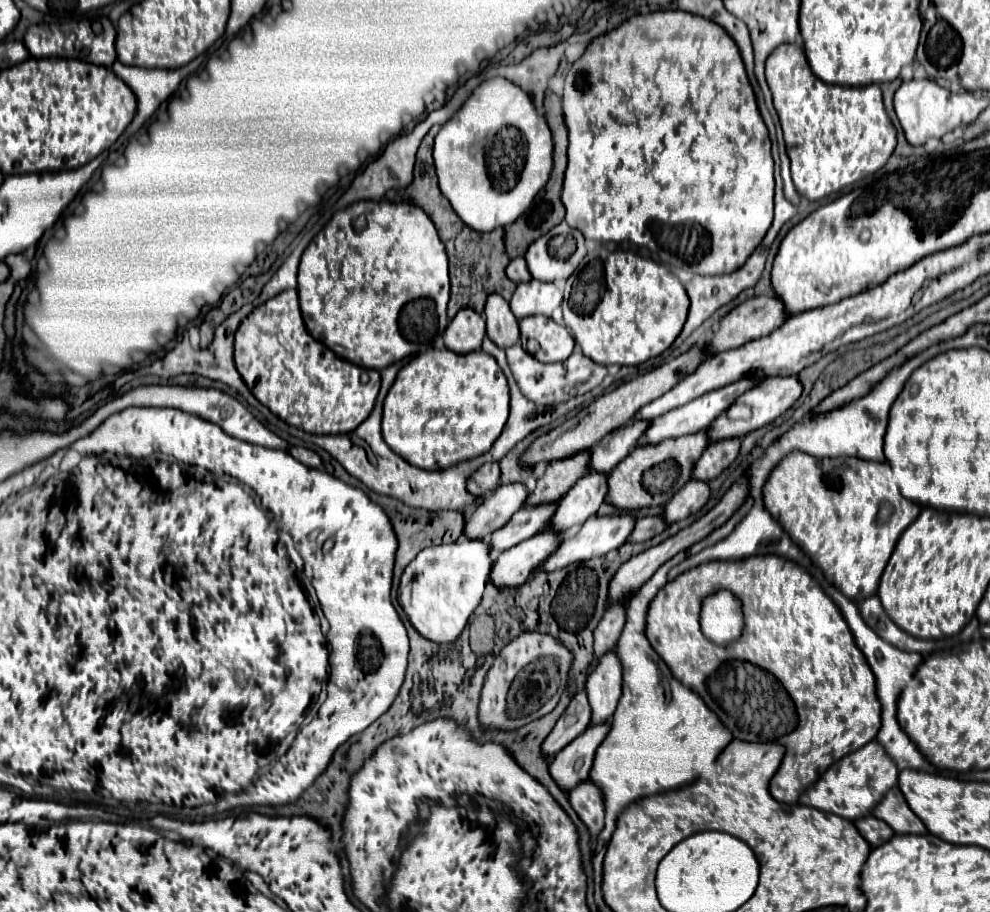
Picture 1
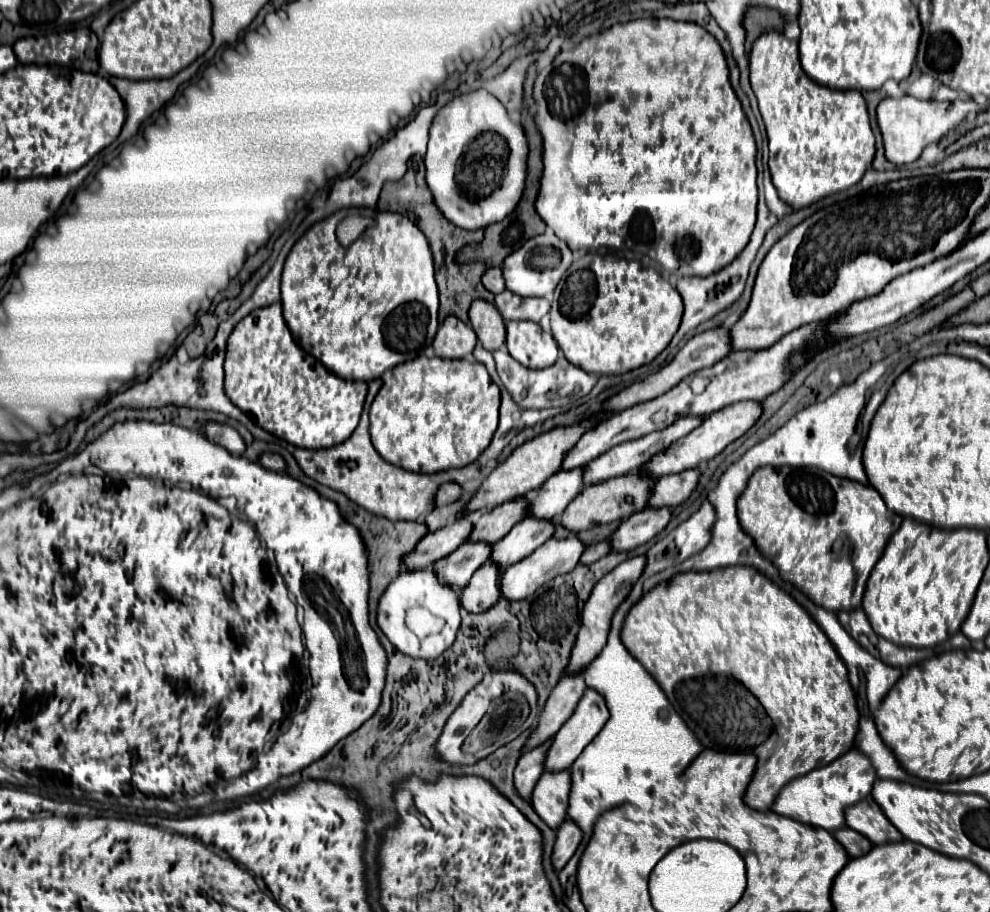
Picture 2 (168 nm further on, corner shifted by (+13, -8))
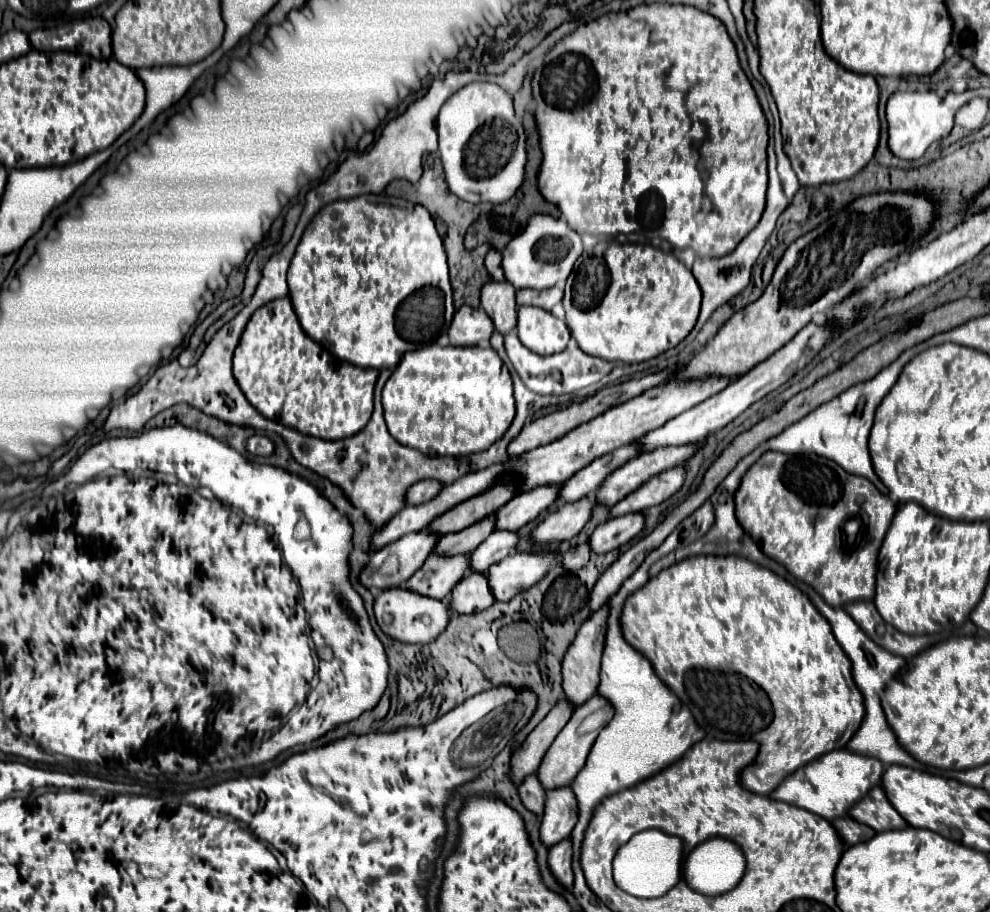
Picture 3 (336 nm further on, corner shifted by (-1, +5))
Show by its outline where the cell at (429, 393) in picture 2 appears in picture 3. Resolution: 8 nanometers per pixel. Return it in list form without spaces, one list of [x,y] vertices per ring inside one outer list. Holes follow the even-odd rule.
[[[427,346],[407,352],[383,388],[385,422],[403,446],[411,446],[427,456],[465,456],[487,450],[499,440],[515,418],[513,384],[507,366],[501,362],[493,348],[459,348],[459,346]]]

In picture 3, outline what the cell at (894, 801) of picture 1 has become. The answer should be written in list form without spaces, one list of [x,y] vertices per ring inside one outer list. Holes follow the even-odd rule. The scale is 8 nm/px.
[[[881,786],[871,788],[871,792],[847,812],[853,820],[871,826],[875,832],[883,830],[895,830],[895,828],[907,828],[907,822],[899,816],[899,812],[891,806]]]

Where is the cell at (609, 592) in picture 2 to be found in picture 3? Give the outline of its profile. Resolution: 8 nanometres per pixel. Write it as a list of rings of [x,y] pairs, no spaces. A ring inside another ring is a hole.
[[[607,604],[595,612],[587,622],[581,624],[571,648],[567,650],[565,658],[563,658],[563,692],[565,692],[565,700],[569,704],[573,704],[575,708],[579,708],[581,704],[585,704],[599,686],[599,668],[601,668],[601,654],[603,654],[603,640],[605,640],[605,618],[609,614]]]

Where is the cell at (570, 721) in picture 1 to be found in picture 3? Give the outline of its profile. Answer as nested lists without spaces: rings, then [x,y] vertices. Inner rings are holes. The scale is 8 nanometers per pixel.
[[[535,774],[533,776],[527,776],[525,782],[519,786],[519,796],[523,800],[523,806],[529,812],[533,812],[537,816],[543,814],[543,808],[545,808],[545,792],[543,792],[543,786],[539,784],[539,780],[537,780]]]

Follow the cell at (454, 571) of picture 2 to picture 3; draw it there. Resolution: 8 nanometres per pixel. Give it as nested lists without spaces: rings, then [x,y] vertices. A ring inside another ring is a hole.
[[[469,554],[463,556],[431,556],[425,564],[405,582],[405,588],[411,592],[423,592],[437,600],[447,600],[453,586],[469,572]]]

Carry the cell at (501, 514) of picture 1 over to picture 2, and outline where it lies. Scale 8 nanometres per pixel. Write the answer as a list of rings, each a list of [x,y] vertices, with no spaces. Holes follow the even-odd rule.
[[[461,517],[451,525],[445,525],[443,529],[435,533],[427,533],[417,547],[405,557],[405,569],[427,569],[441,557],[453,553],[459,545],[467,543],[469,533],[473,531],[471,517]]]

